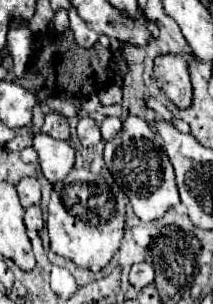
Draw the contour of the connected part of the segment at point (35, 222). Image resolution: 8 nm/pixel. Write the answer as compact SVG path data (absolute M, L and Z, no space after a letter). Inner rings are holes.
M38 205L30 207L24 215L24 223L28 229L34 229L34 231L40 231L44 229L44 219L42 219L42 209Z

